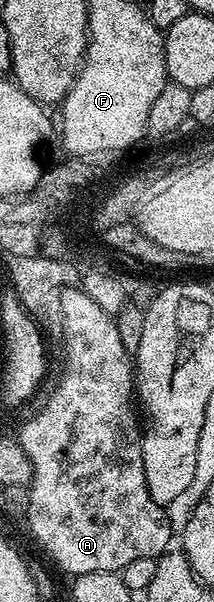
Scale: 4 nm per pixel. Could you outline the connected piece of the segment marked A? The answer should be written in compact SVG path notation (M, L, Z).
M81 290L79 295L64 295L64 331L68 331L67 370L64 382L59 389L49 390L48 400L40 407L37 415L32 415L20 427L18 442L24 454L29 459L32 472L36 474L35 491L32 493L32 524L36 528L41 542L56 555L56 559L68 567L71 576L85 575L86 573L98 573L99 571L123 571L130 561L138 561L138 557L150 557L157 560L165 551L169 550L174 543L174 532L170 529L168 512L161 504L150 497L150 489L146 489L146 473L142 461L142 427L138 422L137 408L128 401L128 369L134 365L129 353L123 348L122 340L118 335L115 318L107 315L86 293Z

